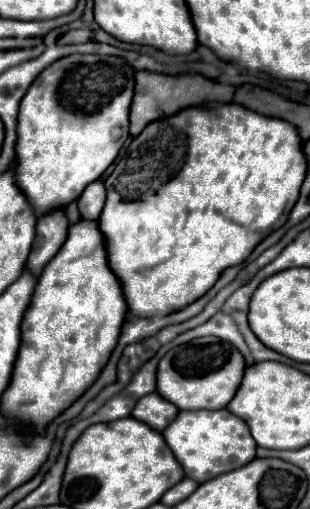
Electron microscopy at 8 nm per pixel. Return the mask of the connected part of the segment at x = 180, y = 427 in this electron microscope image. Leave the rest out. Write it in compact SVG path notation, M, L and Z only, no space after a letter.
M228 409L218 411L180 411L172 425L162 431L168 447L184 469L184 477L204 483L232 469L244 467L256 457L256 441L248 433L248 425Z

